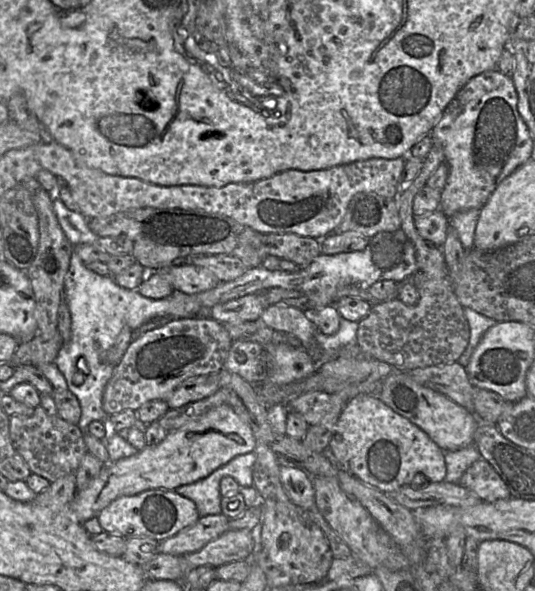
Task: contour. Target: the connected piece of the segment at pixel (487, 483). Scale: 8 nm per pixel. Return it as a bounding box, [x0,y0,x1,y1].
[459,458,511,502]

